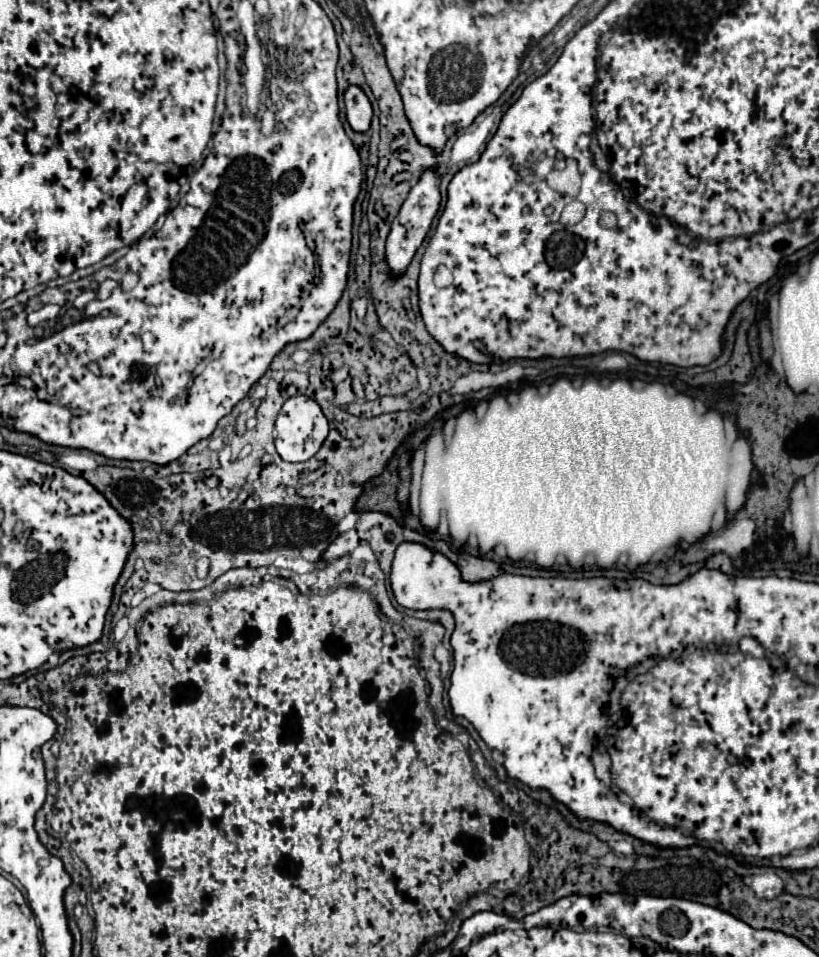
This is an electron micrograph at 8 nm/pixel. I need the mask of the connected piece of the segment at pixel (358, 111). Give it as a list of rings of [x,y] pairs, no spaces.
[[[349,86],[345,92],[347,122],[355,132],[367,132],[373,120],[373,108],[365,92],[357,86]]]

